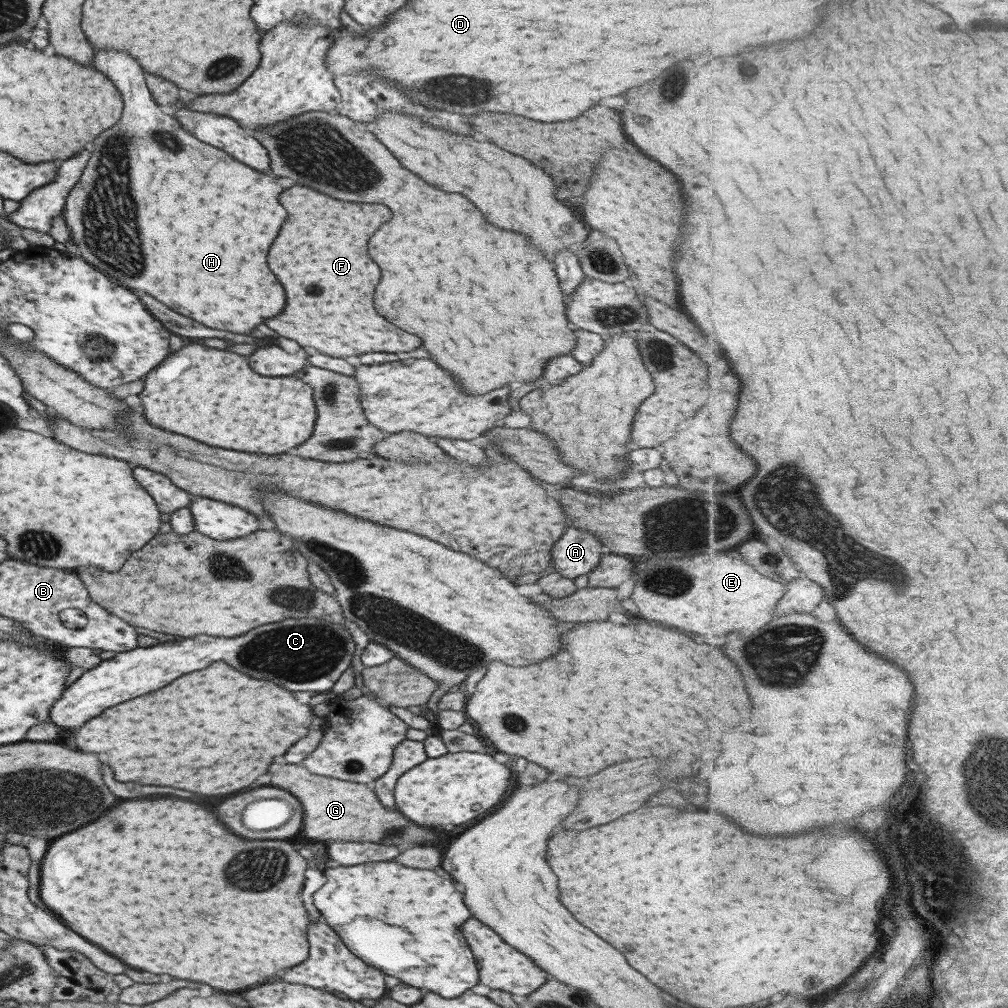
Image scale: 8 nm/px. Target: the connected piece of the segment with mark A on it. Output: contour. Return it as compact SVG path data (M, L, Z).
M572 526L552 544L550 563L563 578L573 580L591 572L603 553L606 549L596 536Z

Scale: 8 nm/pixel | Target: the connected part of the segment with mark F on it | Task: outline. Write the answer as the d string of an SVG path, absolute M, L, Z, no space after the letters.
M291 186L279 194L279 204L287 210L287 218L283 228L275 236L273 244L269 246L267 266L281 282L287 302L279 316L265 320L263 324L277 332L283 338L295 340L299 346L311 346L317 352L323 352L333 358L343 356L359 356L365 352L409 352L421 346L417 336L411 336L387 320L383 320L371 304L371 296L375 284L379 282L379 268L367 256L367 240L369 236L391 218L387 208L381 204L351 204L333 200L323 196L305 186Z

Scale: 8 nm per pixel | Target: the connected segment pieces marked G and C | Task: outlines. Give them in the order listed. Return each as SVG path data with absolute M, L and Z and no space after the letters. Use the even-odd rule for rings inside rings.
M271 764L269 784L287 790L303 808L303 836L311 840L343 840L343 842L375 842L375 844L431 844L433 830L407 822L399 812L389 812L377 802L375 793L366 784L311 774L295 764ZM395 832L395 834L393 834Z
M320 618L285 619L263 624L237 638L193 636L181 642L169 641L151 648L135 647L127 652L118 652L112 658L84 670L49 710L49 722L53 722L61 732L77 730L83 722L97 716L105 708L167 686L171 680L175 680L175 676L201 670L215 660L223 660L251 678L271 680L291 692L323 693L333 687L349 666L353 652L353 639L343 624L333 624Z

